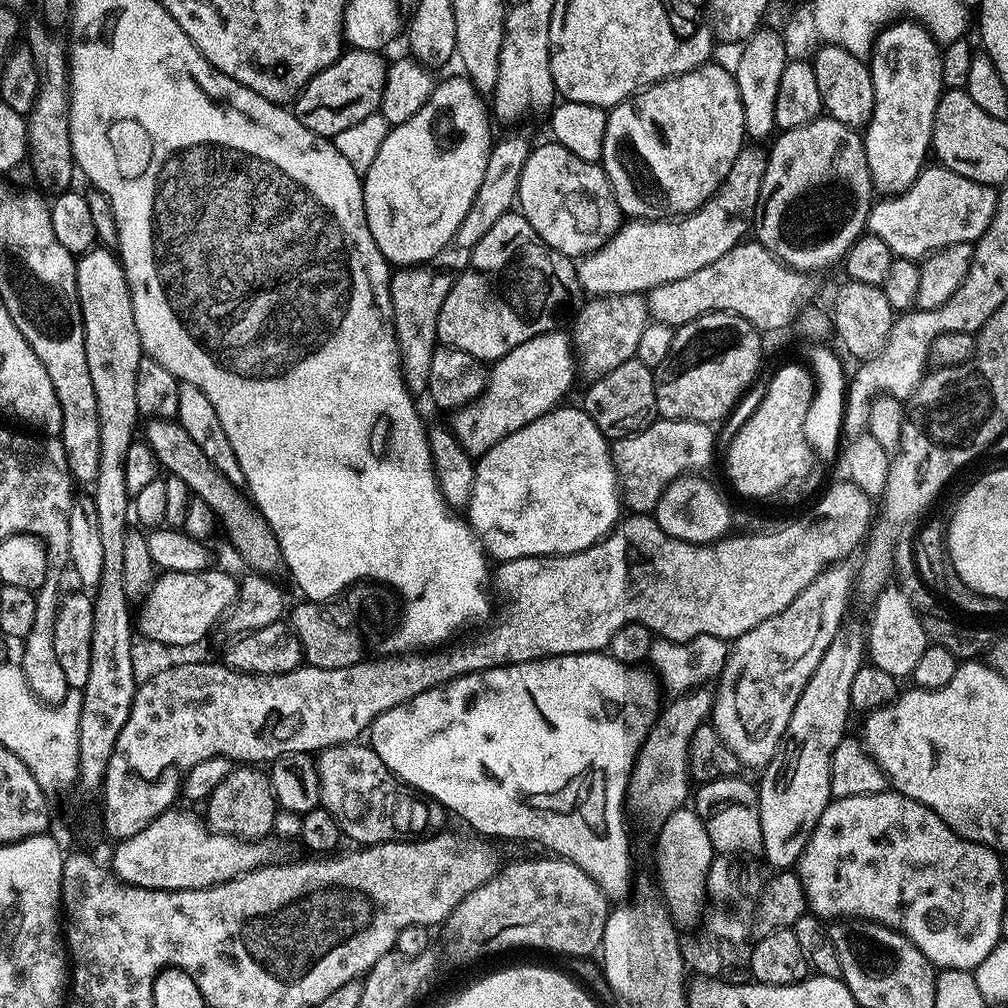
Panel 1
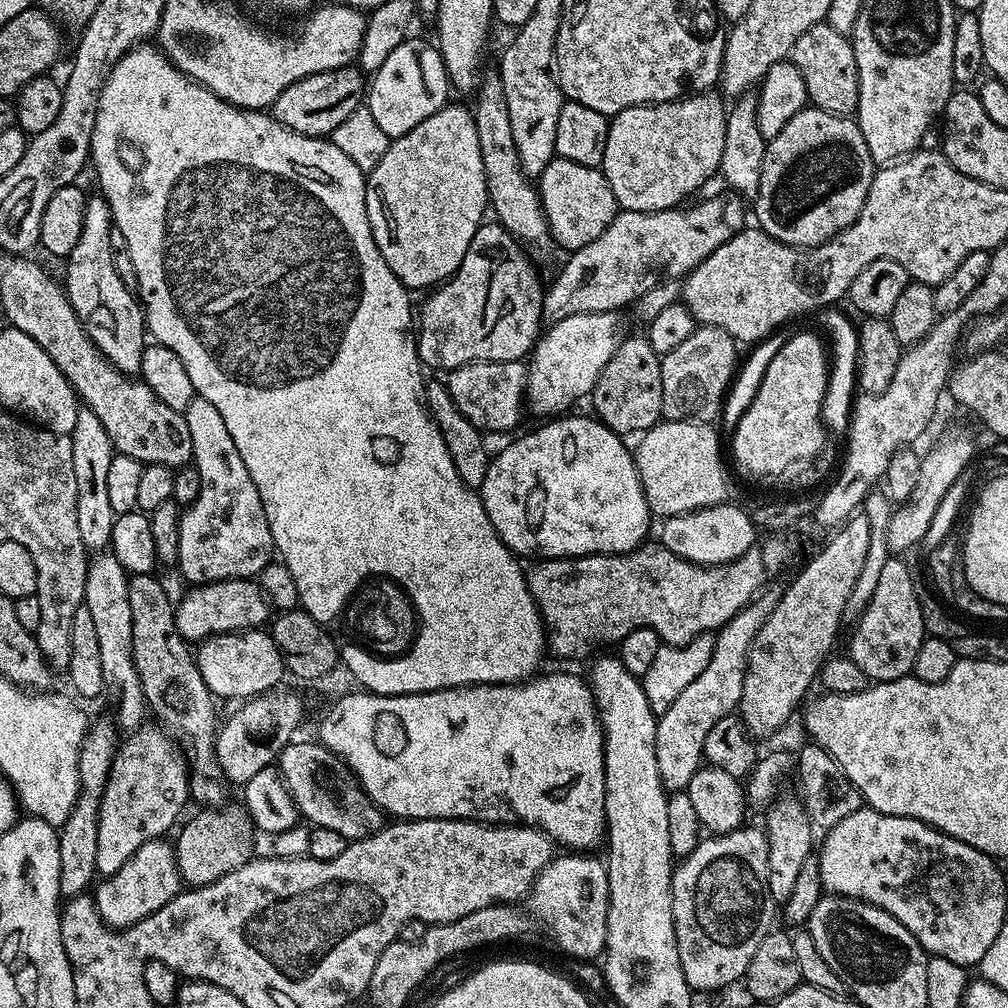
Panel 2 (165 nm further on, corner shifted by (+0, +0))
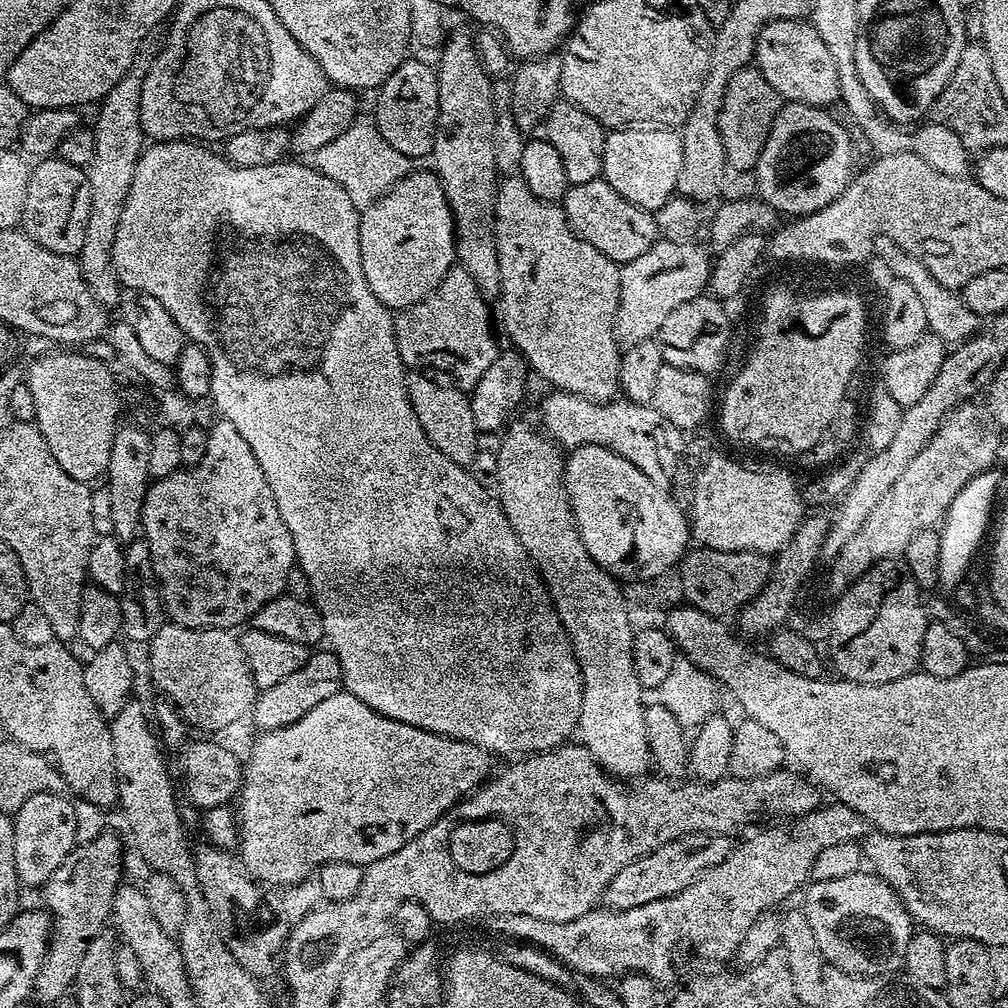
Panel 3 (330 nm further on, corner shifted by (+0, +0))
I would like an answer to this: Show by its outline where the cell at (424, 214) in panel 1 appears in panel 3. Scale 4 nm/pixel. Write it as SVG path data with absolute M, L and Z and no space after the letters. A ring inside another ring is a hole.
M435 171L416 172L404 176L385 196L360 213L360 253L362 270L374 298L389 310L403 310L426 298L453 271L456 259L456 223Z

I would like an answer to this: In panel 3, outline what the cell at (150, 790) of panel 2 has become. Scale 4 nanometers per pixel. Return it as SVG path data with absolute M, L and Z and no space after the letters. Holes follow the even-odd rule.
M103 834L93 841L77 843L66 862L62 862L62 866L47 877L44 904L52 911L52 941L48 944L48 953L36 979L34 992L37 997L40 995L44 1000L55 1002L75 985L86 946L98 933L105 931L109 923L114 894L122 883L120 867L123 864L119 838Z

